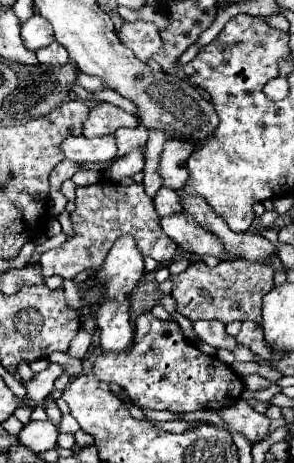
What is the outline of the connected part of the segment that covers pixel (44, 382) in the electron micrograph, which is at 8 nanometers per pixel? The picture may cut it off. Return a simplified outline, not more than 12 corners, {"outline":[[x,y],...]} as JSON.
{"outline":[[49,363],[33,379],[21,381],[27,389],[27,406],[36,408],[41,399],[53,393],[53,383],[67,369]]}

